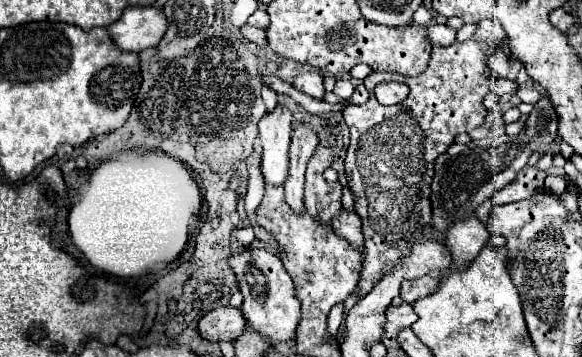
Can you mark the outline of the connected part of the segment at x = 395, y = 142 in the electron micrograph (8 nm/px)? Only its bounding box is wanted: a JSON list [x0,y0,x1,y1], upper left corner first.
[343,39,491,297]

